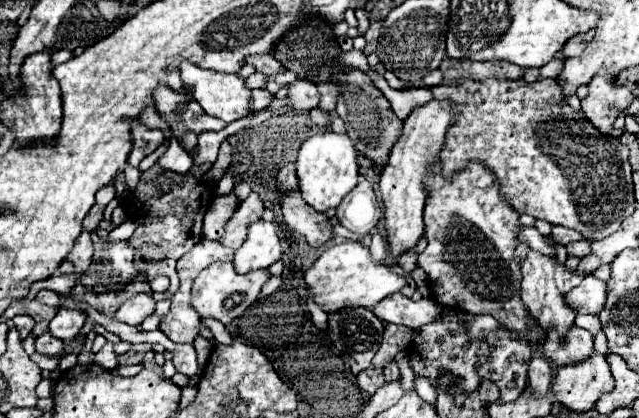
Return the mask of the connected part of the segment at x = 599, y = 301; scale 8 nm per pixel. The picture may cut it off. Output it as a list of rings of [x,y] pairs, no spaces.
[[[588,275],[582,283],[564,295],[576,313],[600,313],[606,303],[606,283]]]

